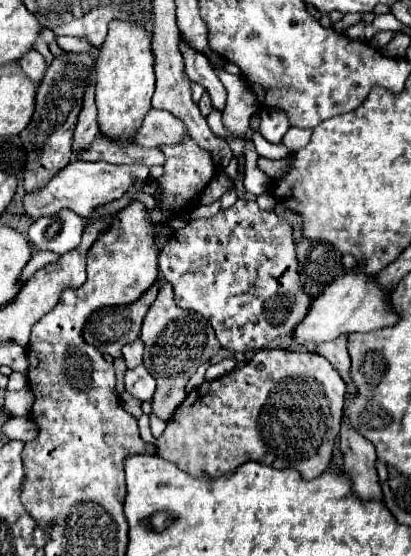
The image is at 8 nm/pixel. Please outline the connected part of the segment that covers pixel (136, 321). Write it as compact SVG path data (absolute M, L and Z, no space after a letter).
M162 276L158 282L152 284L136 302L126 306L108 306L96 310L84 328L84 340L92 346L98 346L104 354L122 356L122 348L134 342L140 336L144 314L148 312L150 304L154 302Z

